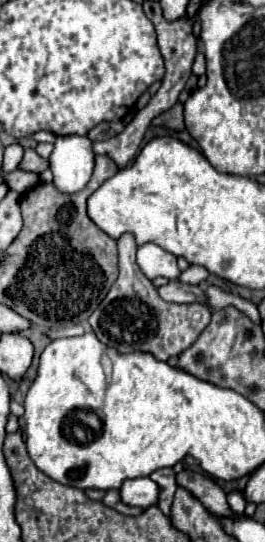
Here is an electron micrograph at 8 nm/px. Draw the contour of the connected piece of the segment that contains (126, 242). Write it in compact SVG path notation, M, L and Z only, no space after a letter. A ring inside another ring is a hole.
M129 233L123 235L117 241L117 245L119 245L119 279L89 317L91 329L103 343L115 347L121 353L131 353L135 349L149 351L161 361L181 355L187 347L195 343L201 331L209 325L211 309L207 305L197 303L177 305L163 301L153 283L141 273L141 269L135 263L137 245L133 235Z

